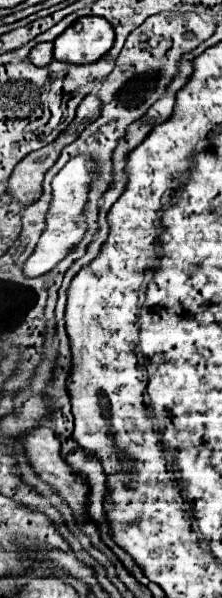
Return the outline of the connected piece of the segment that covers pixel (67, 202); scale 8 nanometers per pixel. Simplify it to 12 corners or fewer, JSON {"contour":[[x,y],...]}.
{"contour":[[75,156],[51,180],[43,230],[23,274],[35,278],[85,234],[89,172]]}

